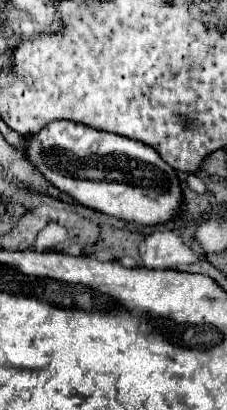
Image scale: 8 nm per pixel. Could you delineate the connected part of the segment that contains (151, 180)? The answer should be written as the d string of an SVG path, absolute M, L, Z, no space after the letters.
M53 121L39 135L25 137L25 149L25 157L51 185L77 203L117 219L155 225L175 219L181 209L181 187L175 169L145 143L71 121Z

